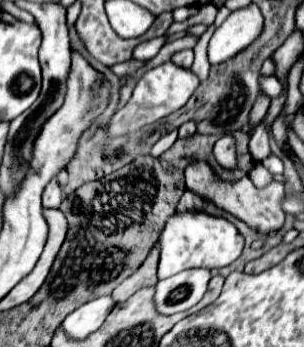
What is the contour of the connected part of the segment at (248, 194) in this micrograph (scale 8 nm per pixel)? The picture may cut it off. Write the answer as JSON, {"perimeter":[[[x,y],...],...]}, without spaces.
{"perimeter":[[[199,160],[193,161],[186,167],[184,176],[186,189],[193,191],[193,193],[199,195],[199,197],[203,197],[205,201],[209,201],[211,205],[215,205],[217,209],[233,215],[235,219],[241,219],[241,221],[247,223],[251,229],[255,229],[255,231],[259,231],[259,233],[265,235],[265,233],[269,233],[271,229],[283,227],[285,215],[283,215],[283,211],[279,209],[279,201],[281,201],[281,197],[283,197],[283,185],[281,185],[281,183],[275,183],[275,181],[273,181],[273,175],[271,175],[261,163],[257,163],[257,165],[253,167],[253,171],[249,173],[251,179],[249,179],[249,177],[243,177],[243,179],[239,179],[237,183],[223,183],[223,181],[219,181],[219,179],[213,175],[211,167],[209,167],[207,163]]]}

